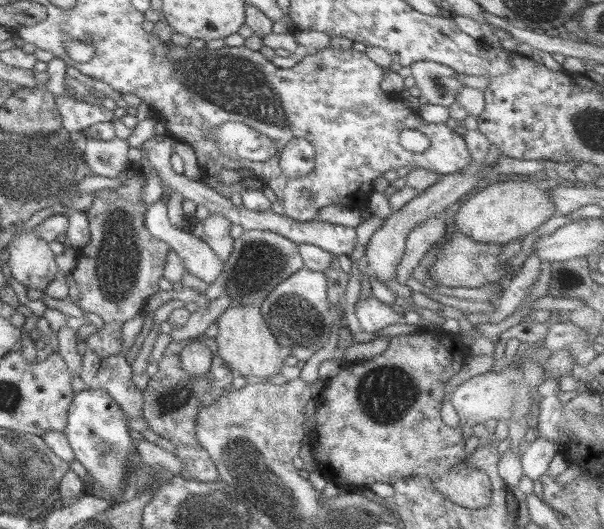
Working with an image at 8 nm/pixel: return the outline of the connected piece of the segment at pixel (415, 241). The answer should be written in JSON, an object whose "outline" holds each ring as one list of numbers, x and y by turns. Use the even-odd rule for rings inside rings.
{"outline":[[443,214,423,219,415,227,409,229,405,238,403,254,395,270,395,281,405,285,406,280,412,277,413,268,415,268,425,252,445,233]]}

